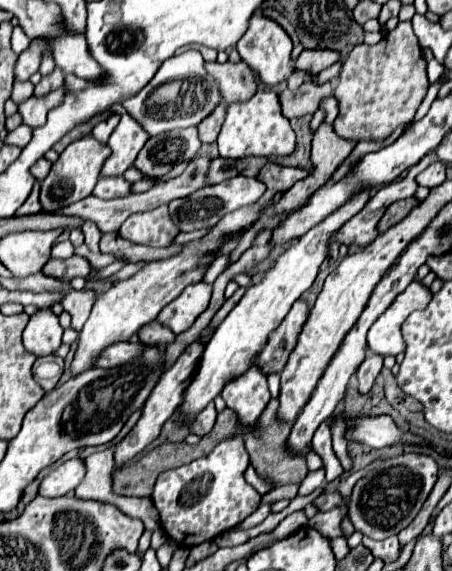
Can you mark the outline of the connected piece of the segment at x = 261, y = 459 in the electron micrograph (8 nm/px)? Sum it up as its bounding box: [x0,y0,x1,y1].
[245,401,323,487]

